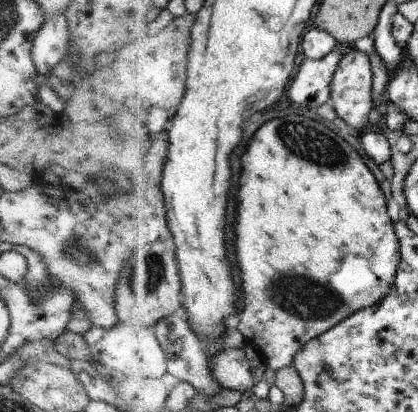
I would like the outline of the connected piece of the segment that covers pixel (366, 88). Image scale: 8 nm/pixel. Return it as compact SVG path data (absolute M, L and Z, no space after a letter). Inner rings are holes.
M352 49L350 53L342 57L332 83L332 103L337 115L361 133L368 127L372 111L376 109L376 101L374 101L374 67L372 67L370 57L364 51Z

